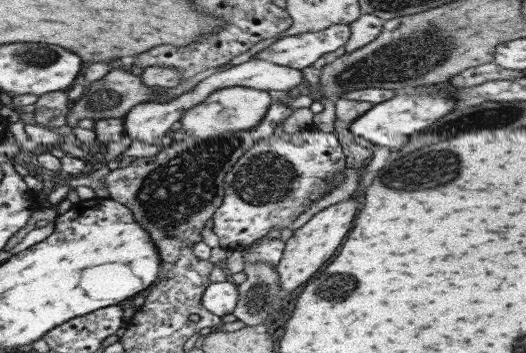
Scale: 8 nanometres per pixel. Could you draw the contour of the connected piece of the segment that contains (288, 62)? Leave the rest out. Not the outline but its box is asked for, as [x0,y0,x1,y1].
[252,24,348,70]

